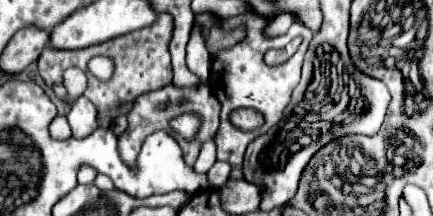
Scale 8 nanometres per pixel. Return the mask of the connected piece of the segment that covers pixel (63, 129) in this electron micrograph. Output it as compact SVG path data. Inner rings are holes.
M57 116L51 122L51 136L55 140L67 140L67 138L71 138L71 128L69 128L69 122L67 122L65 116Z

